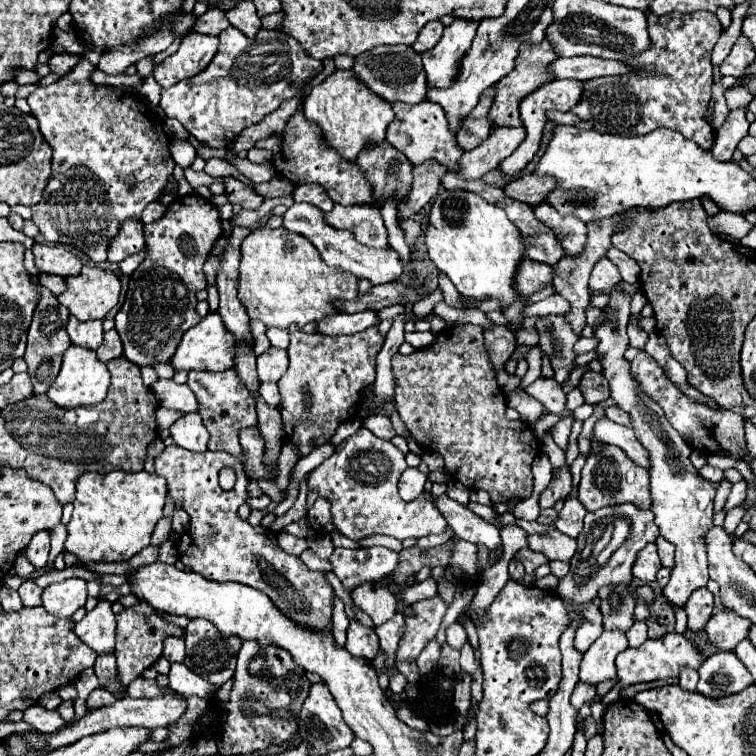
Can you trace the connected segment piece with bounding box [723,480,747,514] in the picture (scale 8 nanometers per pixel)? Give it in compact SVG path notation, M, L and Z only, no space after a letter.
M740 481L732 485L731 492L728 496L727 502L723 511L727 514L733 507L740 505L746 499L747 484L745 481Z

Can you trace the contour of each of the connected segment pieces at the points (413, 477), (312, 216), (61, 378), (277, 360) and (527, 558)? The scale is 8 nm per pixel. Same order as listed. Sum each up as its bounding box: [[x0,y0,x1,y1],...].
[[399,469,427,501],[283,203,403,285],[47,345,109,409],[257,347,289,383],[515,547,550,586]]

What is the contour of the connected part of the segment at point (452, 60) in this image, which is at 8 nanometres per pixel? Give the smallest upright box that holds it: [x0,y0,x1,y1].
[421,19,477,89]

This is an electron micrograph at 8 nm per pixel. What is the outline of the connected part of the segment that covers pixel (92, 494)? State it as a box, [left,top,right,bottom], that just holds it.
[65,473,165,561]

